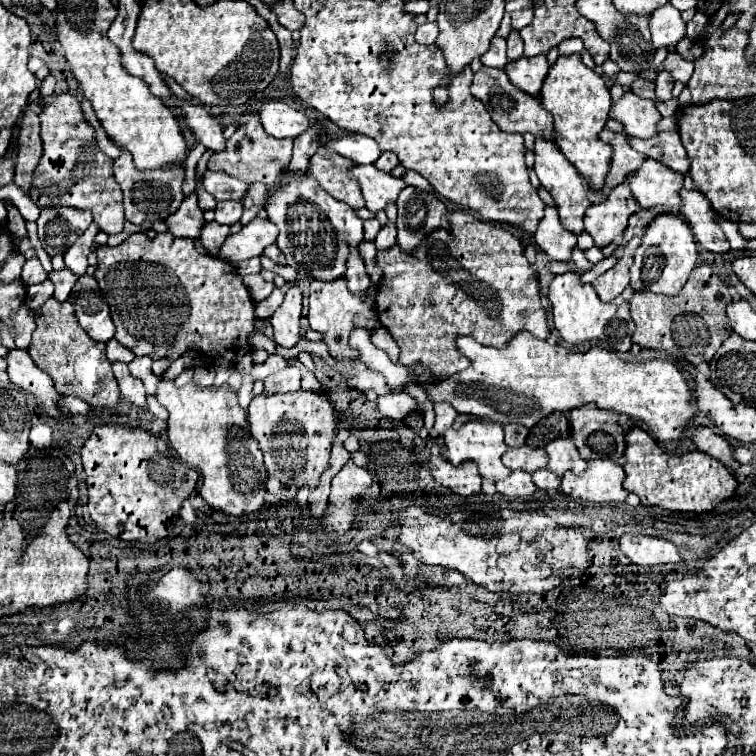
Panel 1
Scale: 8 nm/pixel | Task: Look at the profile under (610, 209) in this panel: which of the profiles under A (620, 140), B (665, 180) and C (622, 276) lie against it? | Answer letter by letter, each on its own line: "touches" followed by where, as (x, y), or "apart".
A: touches (615, 187)
B: touches (633, 195)
C: apart

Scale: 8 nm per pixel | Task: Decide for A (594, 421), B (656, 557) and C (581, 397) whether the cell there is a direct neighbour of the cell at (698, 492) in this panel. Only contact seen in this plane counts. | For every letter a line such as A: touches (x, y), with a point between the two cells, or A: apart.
A: touches (625, 444)
B: apart
C: touches (670, 452)

